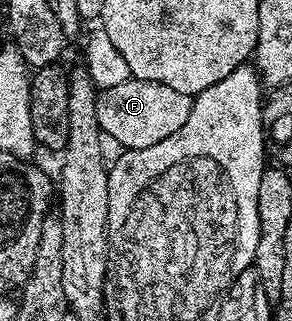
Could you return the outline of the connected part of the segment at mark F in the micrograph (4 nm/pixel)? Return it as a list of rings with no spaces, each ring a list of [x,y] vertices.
[[[131,79],[98,93],[96,119],[99,129],[103,133],[112,135],[122,145],[123,150],[143,149],[144,147],[152,147],[152,143],[160,143],[160,139],[168,139],[168,135],[172,135],[172,131],[180,131],[180,127],[184,127],[184,122],[188,119],[193,106],[194,103],[189,93],[172,91],[172,87],[161,85],[155,81]]]

